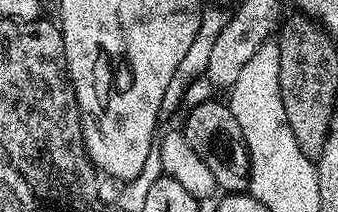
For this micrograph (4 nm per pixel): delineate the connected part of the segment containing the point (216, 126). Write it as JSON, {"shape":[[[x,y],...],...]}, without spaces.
{"shape":[[[224,100],[199,102],[190,111],[189,118],[183,125],[183,132],[187,143],[214,175],[218,190],[225,193],[243,193],[248,190],[249,148],[235,115]]]}

